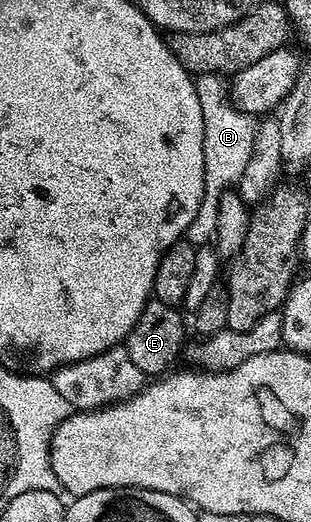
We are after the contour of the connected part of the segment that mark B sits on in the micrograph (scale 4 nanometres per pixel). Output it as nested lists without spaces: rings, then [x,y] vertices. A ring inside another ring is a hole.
[[[200,74],[195,77],[198,98],[202,102],[204,123],[204,197],[198,206],[198,214],[194,214],[194,222],[190,222],[186,238],[197,246],[207,245],[213,239],[221,197],[233,186],[239,185],[246,164],[250,162],[250,154],[254,150],[257,121],[233,106],[231,99],[226,95],[225,81],[223,84],[220,80],[223,79],[216,74]]]

